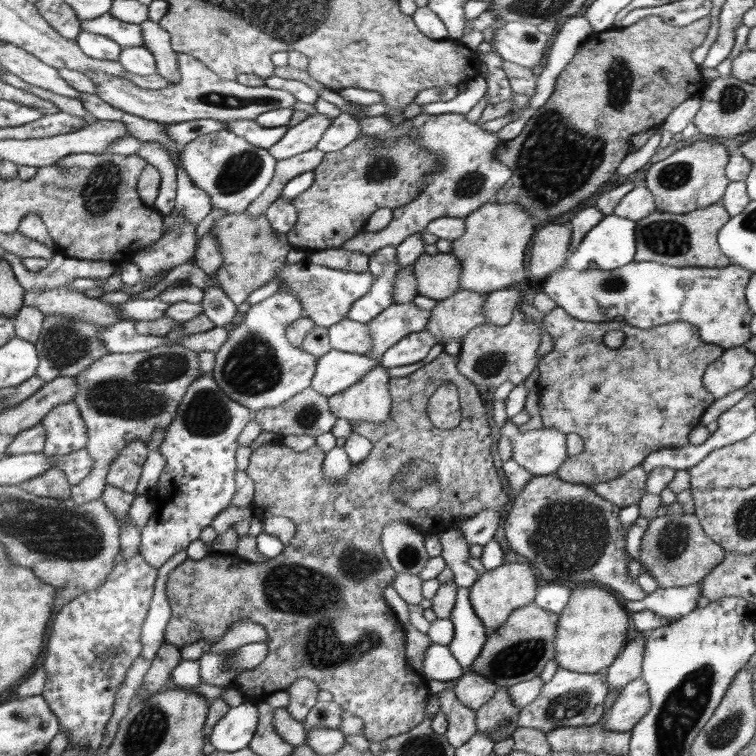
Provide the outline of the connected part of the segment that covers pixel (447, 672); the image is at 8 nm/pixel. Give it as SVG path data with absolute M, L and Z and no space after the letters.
M430 643L425 649L420 675L427 681L441 680L456 682L464 673L448 646Z

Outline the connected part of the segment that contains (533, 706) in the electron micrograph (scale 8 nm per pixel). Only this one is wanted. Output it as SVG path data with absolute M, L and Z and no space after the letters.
M559 667L554 676L542 685L540 695L520 709L517 727L535 729L546 734L560 728L593 726L599 723L603 715L607 692L606 676L571 672Z

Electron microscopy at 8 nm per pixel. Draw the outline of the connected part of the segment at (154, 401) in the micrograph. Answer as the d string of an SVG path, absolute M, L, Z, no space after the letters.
M178 344L160 345L146 352L108 353L78 373L75 376L77 392L74 395L74 402L78 405L79 413L84 419L88 431L88 442L85 447L94 459L94 468L84 480L70 485L70 498L76 504L101 498L107 484L106 475L110 463L116 458L116 455L132 439L142 439L144 443L148 444L154 429L168 429L190 384L202 374L198 353Z

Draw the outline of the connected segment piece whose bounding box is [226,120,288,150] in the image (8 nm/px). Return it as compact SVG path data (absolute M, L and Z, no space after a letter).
M255 120L228 121L226 124L227 130L230 132L244 138L249 144L266 150L281 140L288 130L288 126L263 128Z

